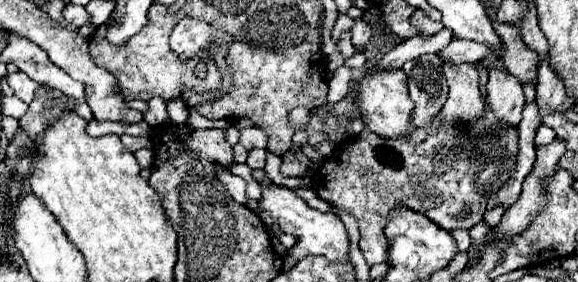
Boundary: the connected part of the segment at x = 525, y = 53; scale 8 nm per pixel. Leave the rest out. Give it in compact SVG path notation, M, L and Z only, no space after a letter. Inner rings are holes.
M491 17L495 31L501 35L501 41L505 45L505 67L511 75L515 75L519 81L535 81L537 79L537 55L531 51L523 39L519 37L519 29L515 25L497 23L495 17Z

